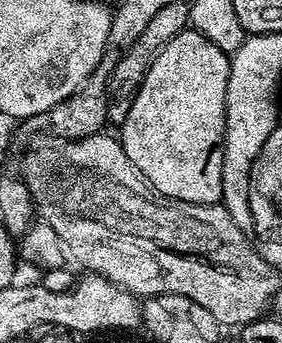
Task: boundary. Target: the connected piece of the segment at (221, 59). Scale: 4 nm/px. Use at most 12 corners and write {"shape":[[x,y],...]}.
{"shape":[[191,29],[118,138],[160,195],[223,200],[231,68]]}

